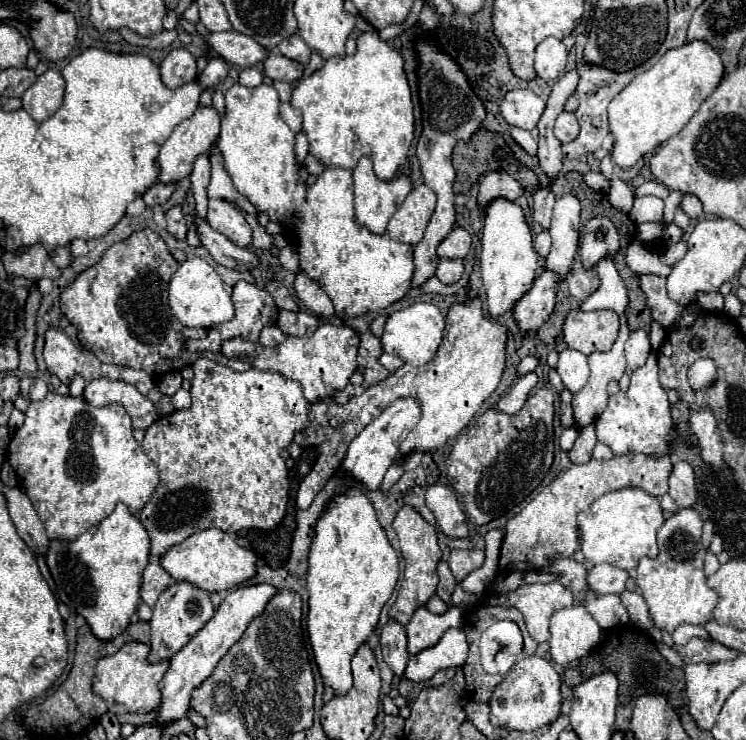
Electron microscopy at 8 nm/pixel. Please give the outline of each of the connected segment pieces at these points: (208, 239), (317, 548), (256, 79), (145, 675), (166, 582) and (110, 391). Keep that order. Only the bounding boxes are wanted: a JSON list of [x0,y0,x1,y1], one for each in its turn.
[[193,217,259,271],[307,487,399,695],[239,67,263,87],[93,643,169,713],[141,559,175,607],[83,379,159,429]]

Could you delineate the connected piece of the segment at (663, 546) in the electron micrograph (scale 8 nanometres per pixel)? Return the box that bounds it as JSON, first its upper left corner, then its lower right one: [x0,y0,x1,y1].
[635,509,717,633]

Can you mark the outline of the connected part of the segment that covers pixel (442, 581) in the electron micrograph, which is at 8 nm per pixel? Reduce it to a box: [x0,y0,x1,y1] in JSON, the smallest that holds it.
[437,561,457,605]

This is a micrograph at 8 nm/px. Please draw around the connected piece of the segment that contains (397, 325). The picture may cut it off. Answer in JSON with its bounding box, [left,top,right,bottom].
[381,303,445,365]

